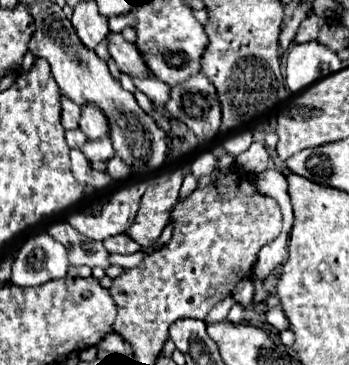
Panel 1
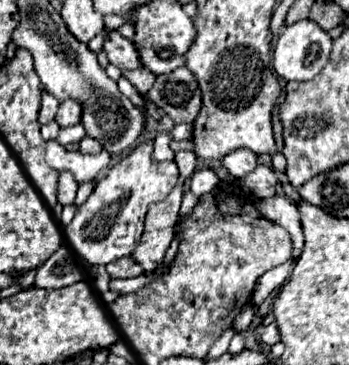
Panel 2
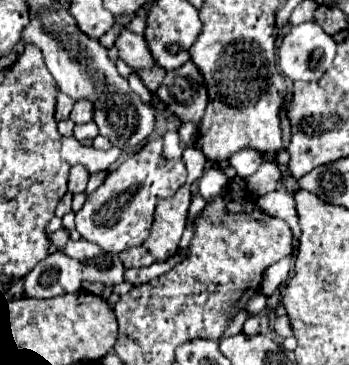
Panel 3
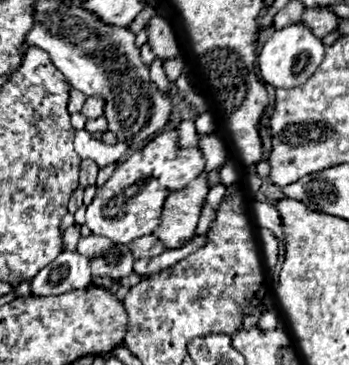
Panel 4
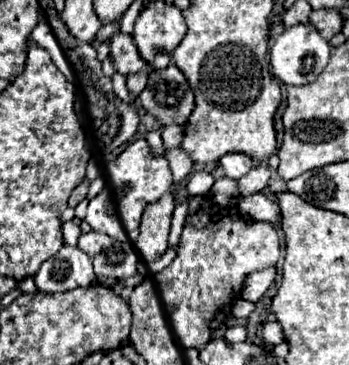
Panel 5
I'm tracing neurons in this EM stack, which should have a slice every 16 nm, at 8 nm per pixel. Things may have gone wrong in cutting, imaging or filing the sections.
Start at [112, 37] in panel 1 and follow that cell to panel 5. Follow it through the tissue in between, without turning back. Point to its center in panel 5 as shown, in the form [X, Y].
[126, 60]

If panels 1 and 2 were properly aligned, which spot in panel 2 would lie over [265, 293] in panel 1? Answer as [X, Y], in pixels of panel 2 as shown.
[262, 315]

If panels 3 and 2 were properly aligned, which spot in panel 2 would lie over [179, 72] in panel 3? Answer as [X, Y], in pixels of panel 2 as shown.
[171, 77]

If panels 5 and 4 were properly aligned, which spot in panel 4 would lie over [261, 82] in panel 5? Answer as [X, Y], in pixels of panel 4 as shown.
[247, 86]

